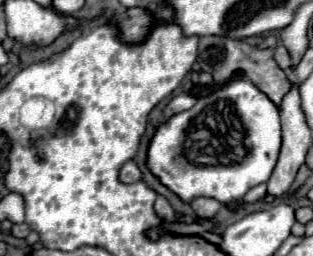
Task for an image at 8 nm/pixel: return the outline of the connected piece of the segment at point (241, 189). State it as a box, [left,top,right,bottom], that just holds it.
[147,80,281,204]

